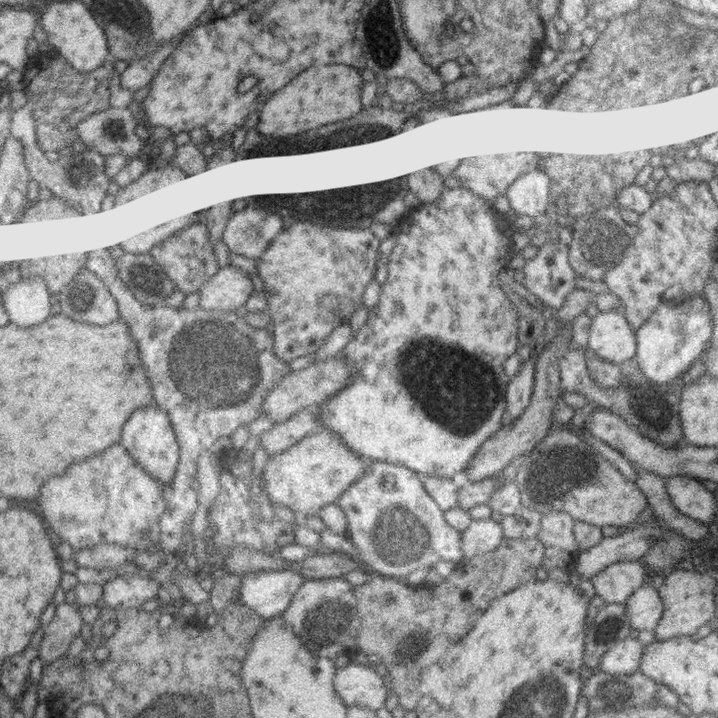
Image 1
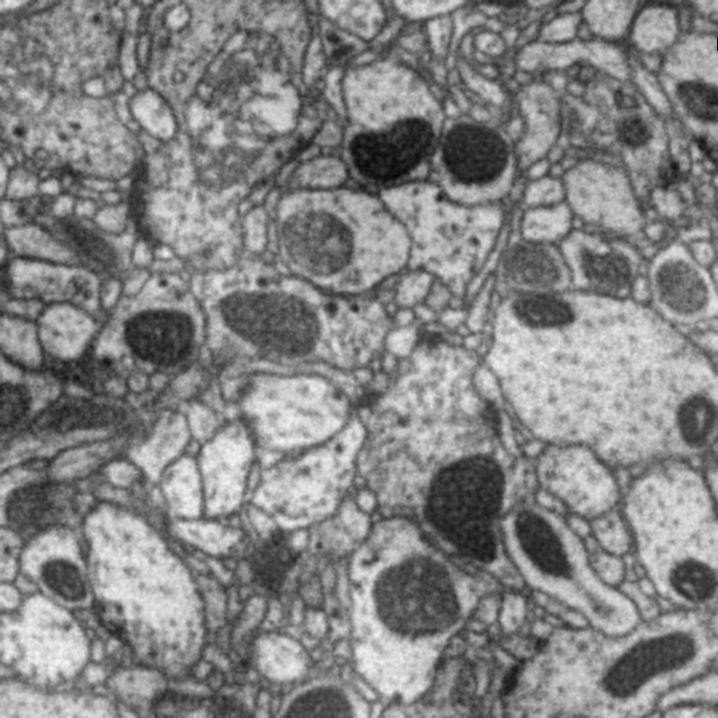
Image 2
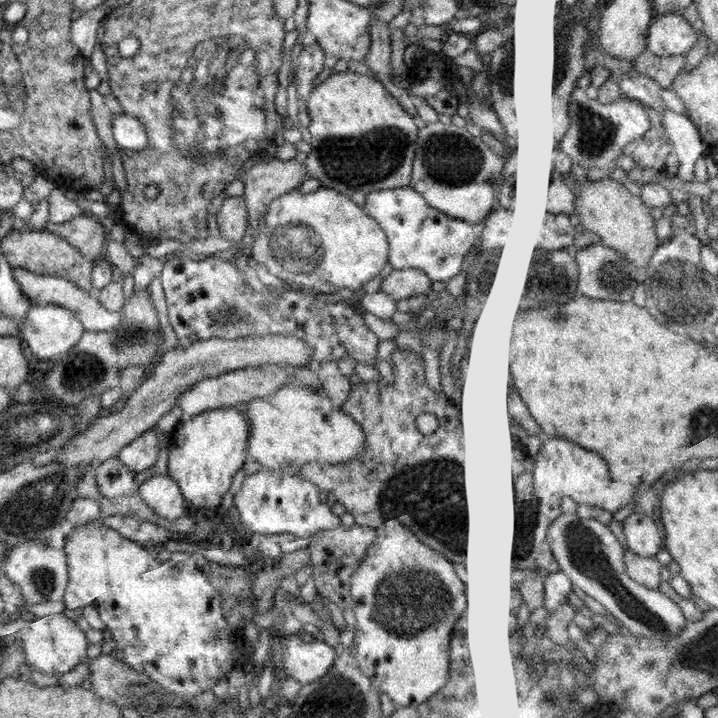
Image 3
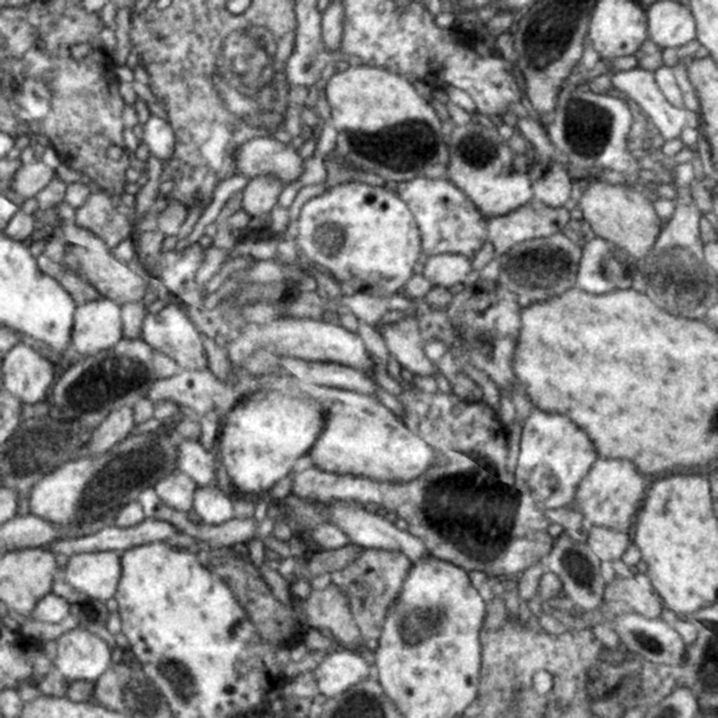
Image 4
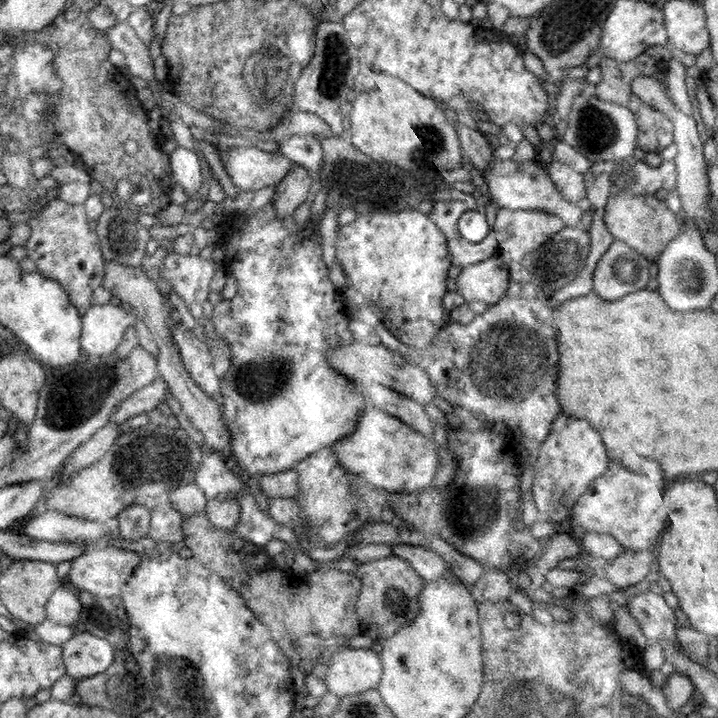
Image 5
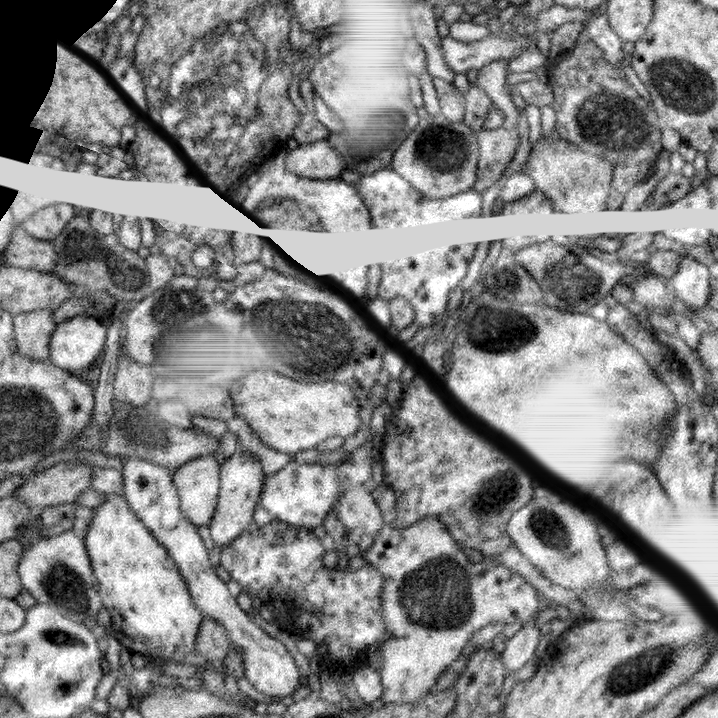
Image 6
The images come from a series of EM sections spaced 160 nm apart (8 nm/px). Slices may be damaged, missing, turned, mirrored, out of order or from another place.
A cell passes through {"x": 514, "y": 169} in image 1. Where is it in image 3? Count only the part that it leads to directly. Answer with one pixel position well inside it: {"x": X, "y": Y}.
{"x": 263, "y": 182}

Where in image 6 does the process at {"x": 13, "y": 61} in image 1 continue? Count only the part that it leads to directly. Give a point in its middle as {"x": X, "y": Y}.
{"x": 631, "y": 10}

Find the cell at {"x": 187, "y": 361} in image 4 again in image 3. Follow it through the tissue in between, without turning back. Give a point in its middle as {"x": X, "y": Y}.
{"x": 42, "y": 290}

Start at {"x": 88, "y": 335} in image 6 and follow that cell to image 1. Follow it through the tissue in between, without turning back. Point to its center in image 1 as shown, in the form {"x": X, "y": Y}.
{"x": 610, "y": 336}

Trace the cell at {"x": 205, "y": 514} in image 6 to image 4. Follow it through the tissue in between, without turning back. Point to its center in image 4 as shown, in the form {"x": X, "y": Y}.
{"x": 211, "y": 504}

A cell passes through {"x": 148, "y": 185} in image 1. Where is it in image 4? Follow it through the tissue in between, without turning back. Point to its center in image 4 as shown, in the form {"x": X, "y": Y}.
{"x": 496, "y": 179}

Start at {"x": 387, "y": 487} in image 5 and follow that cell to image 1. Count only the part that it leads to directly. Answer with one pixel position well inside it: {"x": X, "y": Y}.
{"x": 316, "y": 472}

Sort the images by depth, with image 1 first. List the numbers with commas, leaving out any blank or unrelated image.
1, 5, 4, 3, 2, 6

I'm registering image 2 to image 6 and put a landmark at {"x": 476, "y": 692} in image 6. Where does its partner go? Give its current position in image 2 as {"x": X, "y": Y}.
{"x": 456, "y": 684}

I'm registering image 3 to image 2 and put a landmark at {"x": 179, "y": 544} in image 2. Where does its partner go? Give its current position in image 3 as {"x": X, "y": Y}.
{"x": 149, "y": 548}

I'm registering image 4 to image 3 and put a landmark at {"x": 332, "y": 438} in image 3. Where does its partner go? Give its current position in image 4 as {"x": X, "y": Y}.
{"x": 378, "y": 441}

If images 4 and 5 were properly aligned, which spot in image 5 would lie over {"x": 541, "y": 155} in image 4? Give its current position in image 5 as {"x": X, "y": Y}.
{"x": 546, "y": 153}

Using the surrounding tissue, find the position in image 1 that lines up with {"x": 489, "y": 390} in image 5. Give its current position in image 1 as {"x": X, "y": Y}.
{"x": 236, "y": 394}

